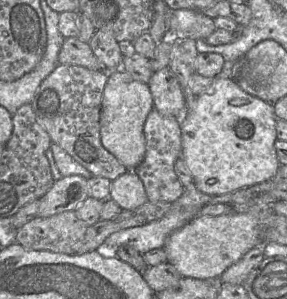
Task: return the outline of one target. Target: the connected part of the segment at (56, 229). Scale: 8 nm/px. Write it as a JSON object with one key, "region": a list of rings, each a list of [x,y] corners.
{"region":[[[65,211],[46,218],[36,217],[17,229],[16,243],[28,250],[76,255],[82,248],[82,241],[88,227],[77,218],[74,211]]]}

